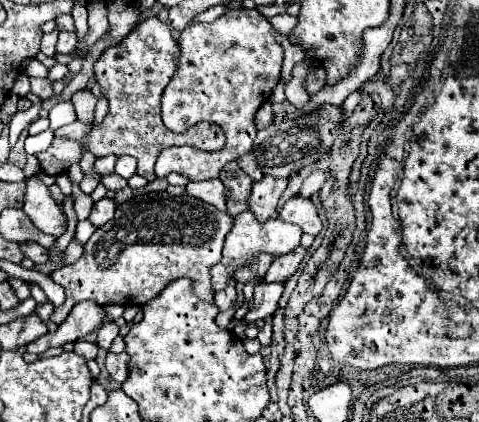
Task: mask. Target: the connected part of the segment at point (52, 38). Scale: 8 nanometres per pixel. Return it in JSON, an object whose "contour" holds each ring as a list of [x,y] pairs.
{"contour":[[[53,30],[53,32],[49,32],[49,34],[45,34],[43,36],[43,40],[41,40],[41,52],[45,54],[45,56],[55,56],[55,42],[57,42],[57,30]]]}

